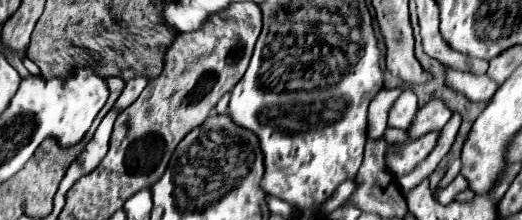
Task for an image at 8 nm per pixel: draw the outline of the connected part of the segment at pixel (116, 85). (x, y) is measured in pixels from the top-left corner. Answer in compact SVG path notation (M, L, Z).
M108 77L108 81L110 81L108 87L110 87L110 91L112 91L112 93L110 93L110 99L108 99L108 105L112 107L112 103L114 103L116 97L122 93L122 89L124 89L126 83L124 83L120 77Z

